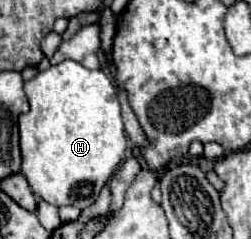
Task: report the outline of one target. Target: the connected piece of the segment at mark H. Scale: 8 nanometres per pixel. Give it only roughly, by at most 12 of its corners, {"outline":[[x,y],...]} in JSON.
{"outline":[[65,60],[25,82],[21,174],[91,206],[125,158],[117,90]]}

